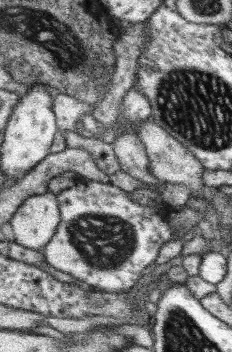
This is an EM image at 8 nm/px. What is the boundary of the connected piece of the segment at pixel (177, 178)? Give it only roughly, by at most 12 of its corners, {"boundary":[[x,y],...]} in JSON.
{"boundary":[[154,120],[132,128],[162,182],[206,194],[204,164]]}

